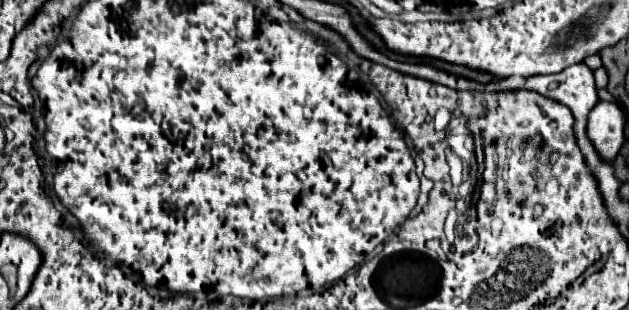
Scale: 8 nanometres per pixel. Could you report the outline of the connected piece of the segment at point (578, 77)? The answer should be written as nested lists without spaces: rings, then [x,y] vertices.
[[[585,63],[571,65],[571,67],[567,67],[565,71],[555,73],[555,75],[507,77],[507,79],[503,79],[503,81],[505,81],[505,85],[511,85],[511,89],[533,89],[533,91],[537,91],[537,93],[541,93],[541,95],[549,95],[551,99],[557,99],[557,101],[565,103],[565,105],[573,111],[573,115],[575,115],[575,119],[577,119],[577,123],[575,123],[575,129],[577,129],[577,143],[579,143],[581,151],[585,151],[585,159],[589,159],[589,167],[595,169],[599,163],[607,163],[607,159],[603,159],[603,157],[597,153],[597,149],[593,147],[593,143],[591,143],[589,137],[587,137],[587,115],[589,115],[589,111],[597,105],[599,95],[597,95],[597,85],[595,85],[593,71],[591,71]]]

